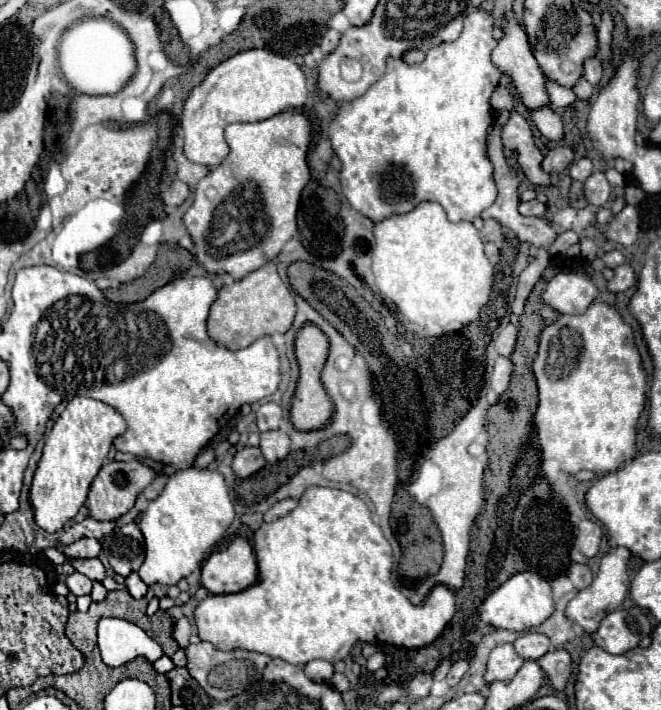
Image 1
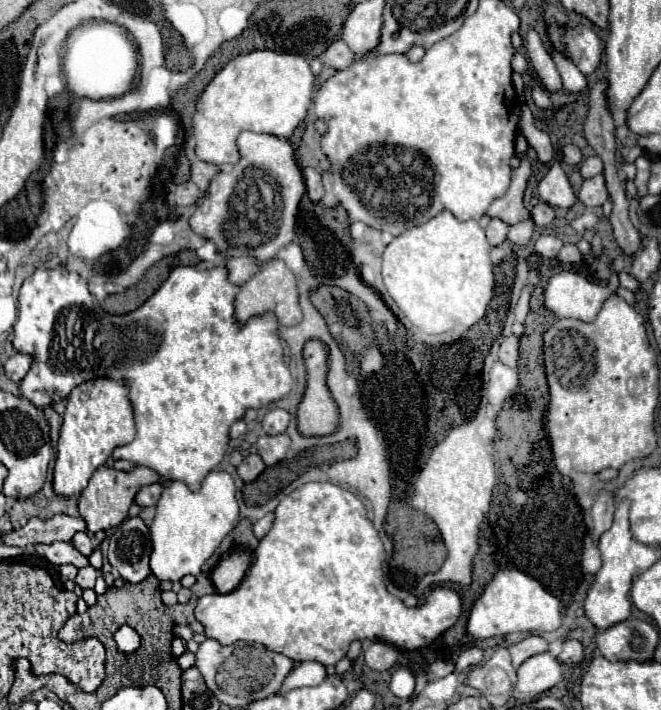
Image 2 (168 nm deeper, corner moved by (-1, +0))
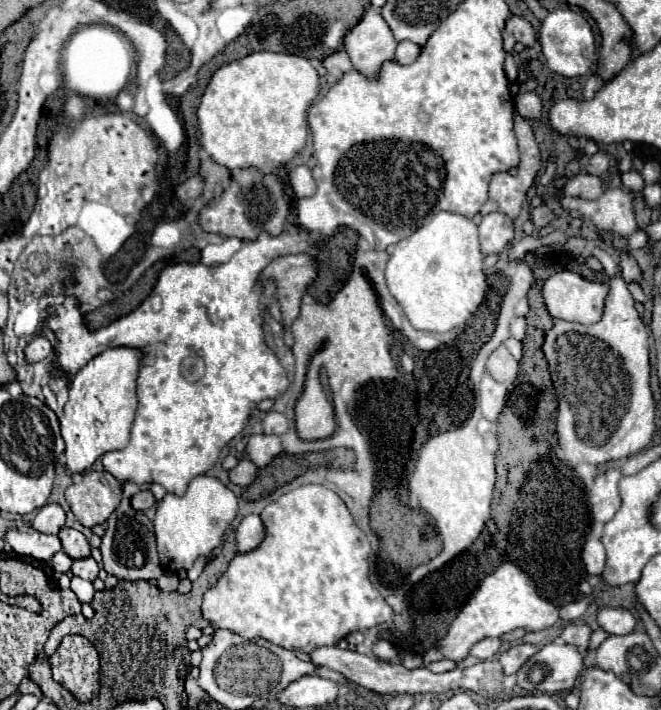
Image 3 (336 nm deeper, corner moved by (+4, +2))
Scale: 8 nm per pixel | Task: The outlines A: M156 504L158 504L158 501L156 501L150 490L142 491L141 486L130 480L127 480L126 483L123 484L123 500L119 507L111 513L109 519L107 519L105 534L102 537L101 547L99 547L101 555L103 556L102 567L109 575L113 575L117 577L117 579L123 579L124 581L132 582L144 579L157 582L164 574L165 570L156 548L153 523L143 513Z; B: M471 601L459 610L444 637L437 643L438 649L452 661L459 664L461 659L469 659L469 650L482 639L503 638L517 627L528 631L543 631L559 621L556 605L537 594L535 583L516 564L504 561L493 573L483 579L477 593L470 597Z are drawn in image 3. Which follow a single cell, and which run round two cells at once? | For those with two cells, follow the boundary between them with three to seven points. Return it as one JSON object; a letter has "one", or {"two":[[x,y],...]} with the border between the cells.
{"A":{"two":[[140,490],[129,498],[129,503],[142,512]]},"B":"one"}

